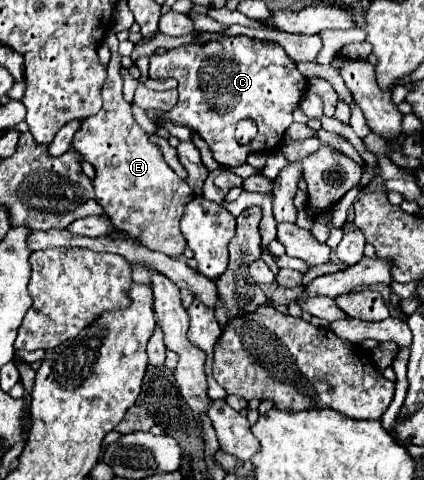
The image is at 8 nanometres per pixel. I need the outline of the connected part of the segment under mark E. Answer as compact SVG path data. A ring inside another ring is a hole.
M110 30L106 36L106 44L112 52L112 60L108 64L108 78L102 86L102 100L104 106L98 114L90 116L88 120L82 122L80 132L76 132L72 146L84 156L86 162L90 162L96 168L96 178L94 178L94 192L96 192L96 200L98 204L104 208L104 212L108 214L108 218L112 220L114 228L138 238L146 248L162 252L166 256L182 256L182 252L186 250L186 240L180 232L180 220L184 216L184 208L186 204L194 198L192 190L188 188L188 184L184 180L180 180L180 176L176 176L176 172L172 168L168 168L168 164L164 164L164 156L160 156L160 148L156 148L150 140L148 134L136 124L136 120L132 118L132 110L130 104L122 98L122 56L118 52L118 38L116 38L116 30Z

